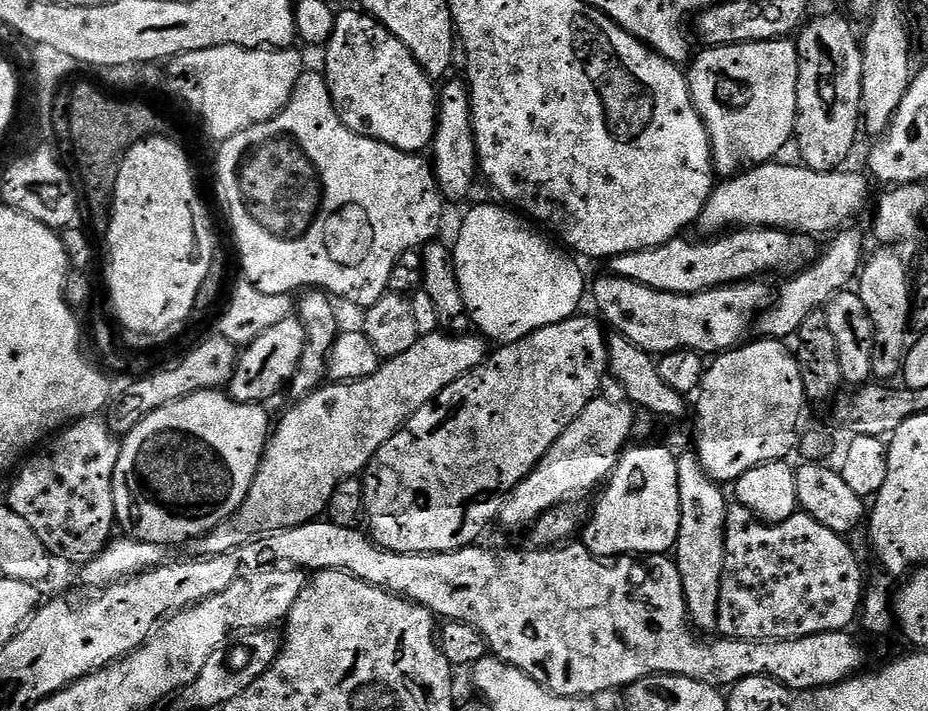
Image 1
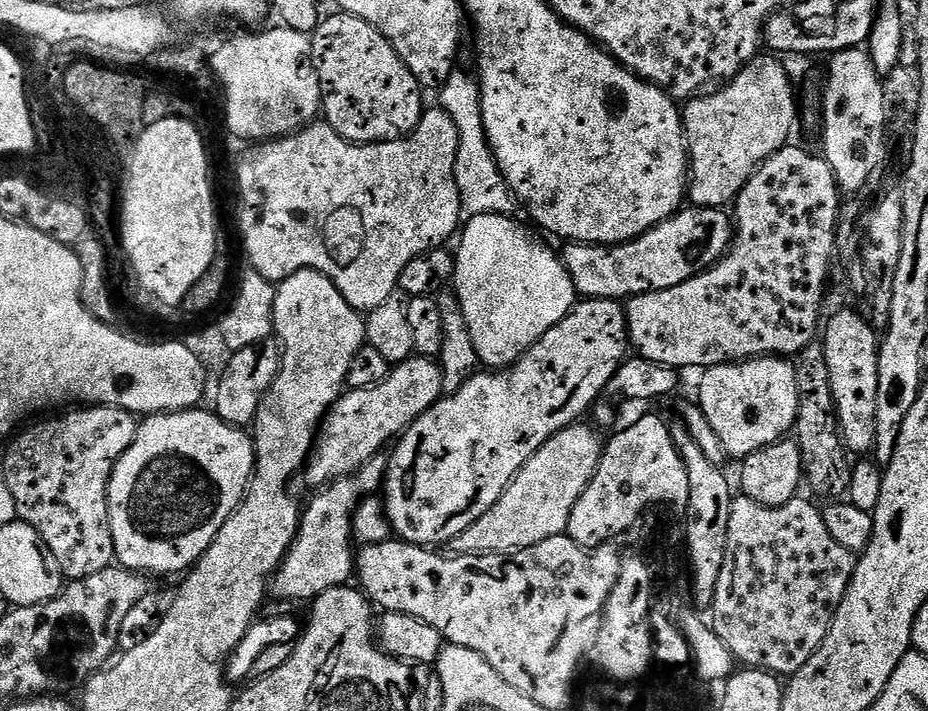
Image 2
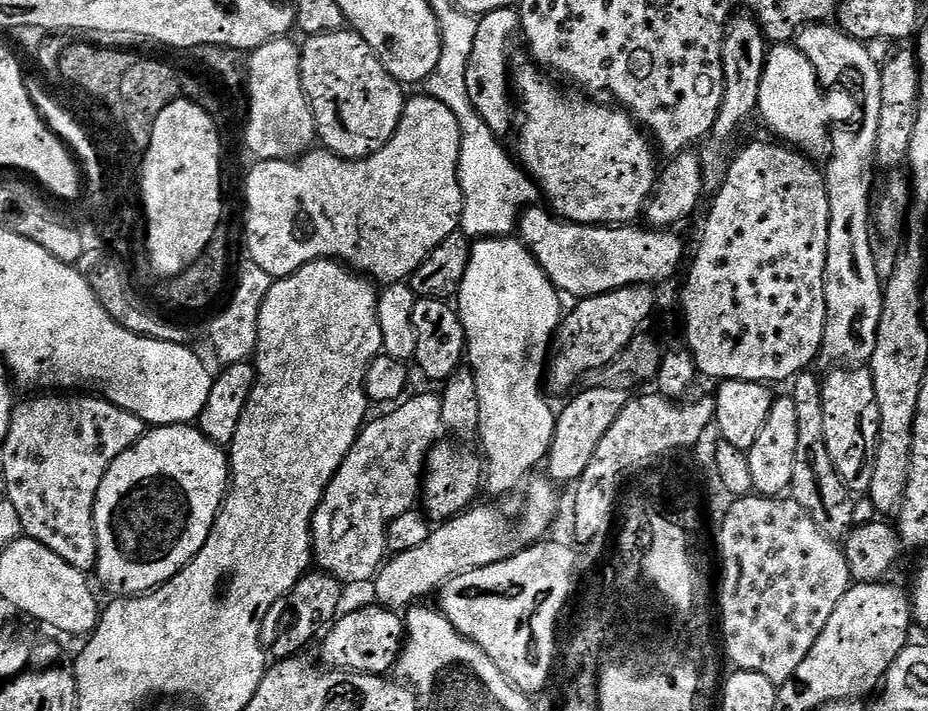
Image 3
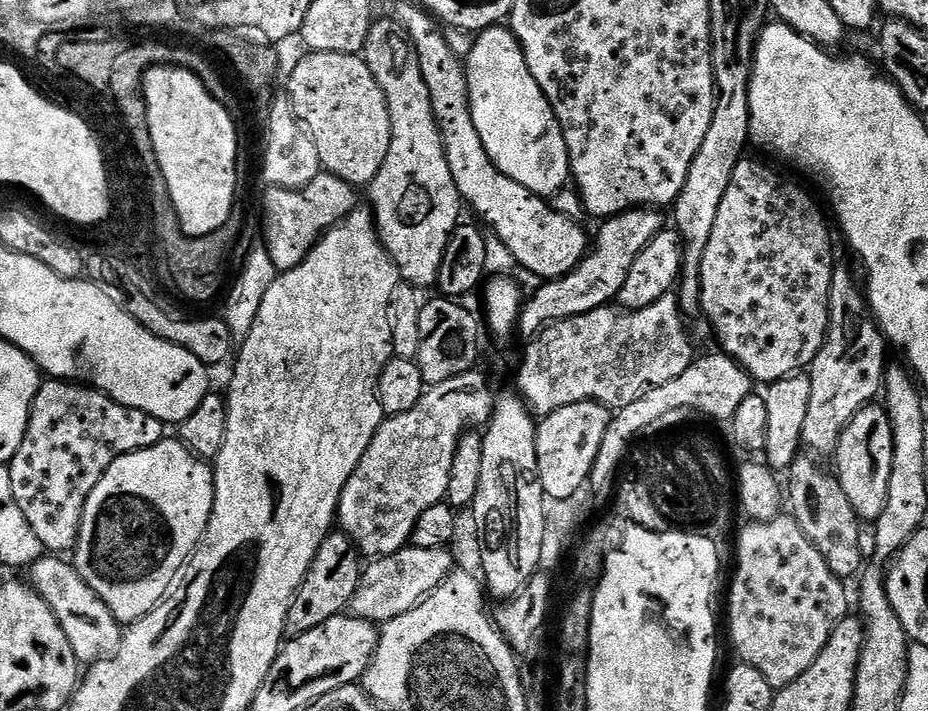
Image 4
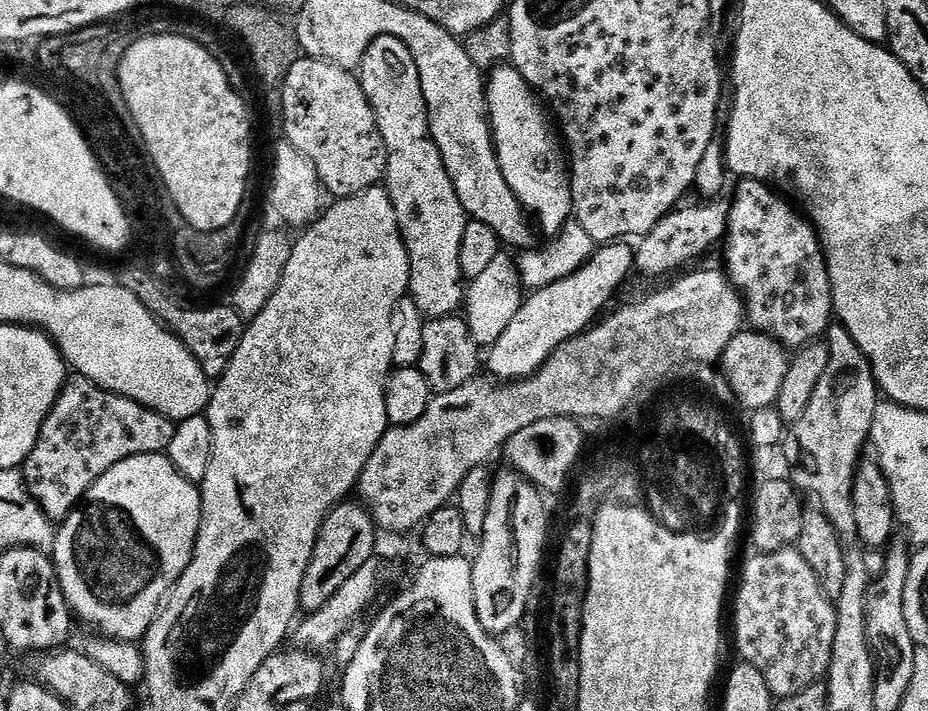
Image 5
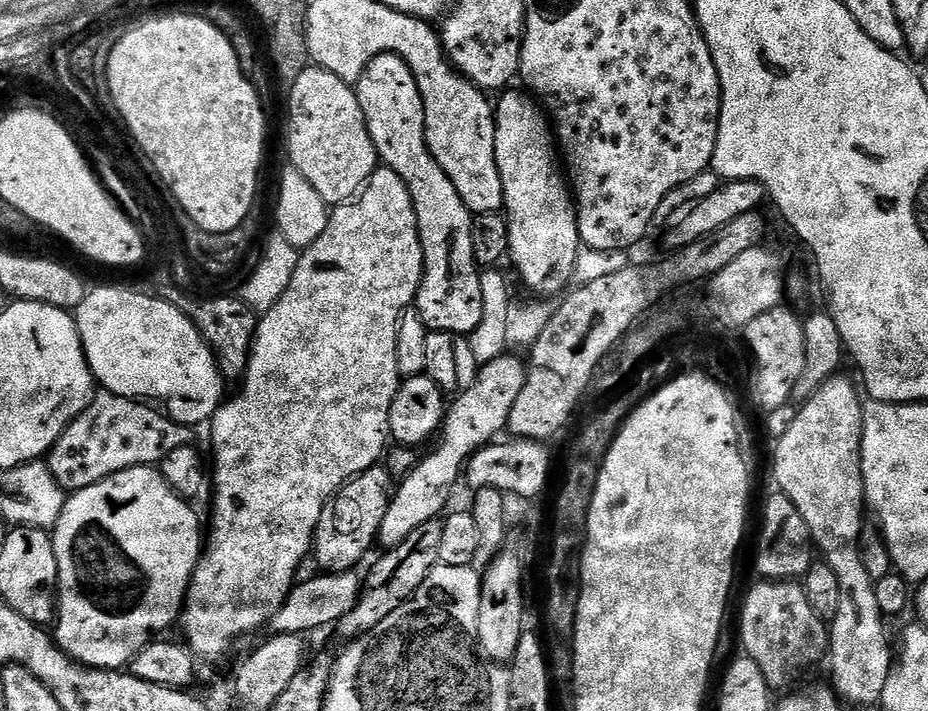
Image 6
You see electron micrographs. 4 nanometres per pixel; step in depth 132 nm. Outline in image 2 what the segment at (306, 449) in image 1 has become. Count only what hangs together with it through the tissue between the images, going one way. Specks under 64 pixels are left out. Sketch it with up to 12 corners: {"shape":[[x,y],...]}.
{"shape":[[418,355],[345,391],[306,461],[320,490],[381,455],[445,392]]}

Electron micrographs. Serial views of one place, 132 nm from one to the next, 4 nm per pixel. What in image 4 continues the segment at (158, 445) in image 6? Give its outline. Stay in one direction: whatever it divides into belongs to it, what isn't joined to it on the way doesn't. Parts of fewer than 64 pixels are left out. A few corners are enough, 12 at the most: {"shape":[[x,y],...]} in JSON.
{"shape":[[45,379],[7,465],[45,553],[71,553],[86,498],[166,426]]}

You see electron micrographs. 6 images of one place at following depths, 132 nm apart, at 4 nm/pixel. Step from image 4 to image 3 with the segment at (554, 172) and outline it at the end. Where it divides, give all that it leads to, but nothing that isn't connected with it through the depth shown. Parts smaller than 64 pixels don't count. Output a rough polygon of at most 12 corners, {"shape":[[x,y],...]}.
{"shape":[[516,8],[478,19],[466,90],[482,122],[513,131],[508,43]]}

